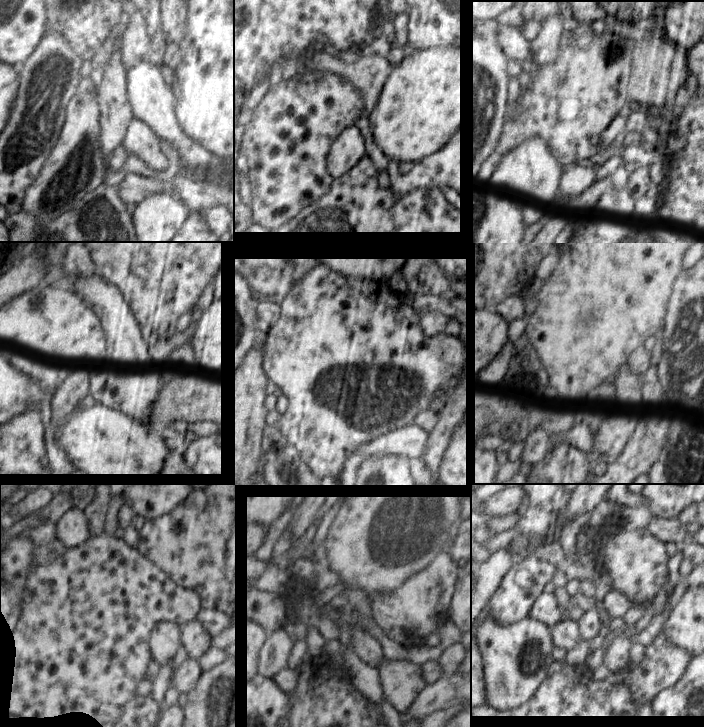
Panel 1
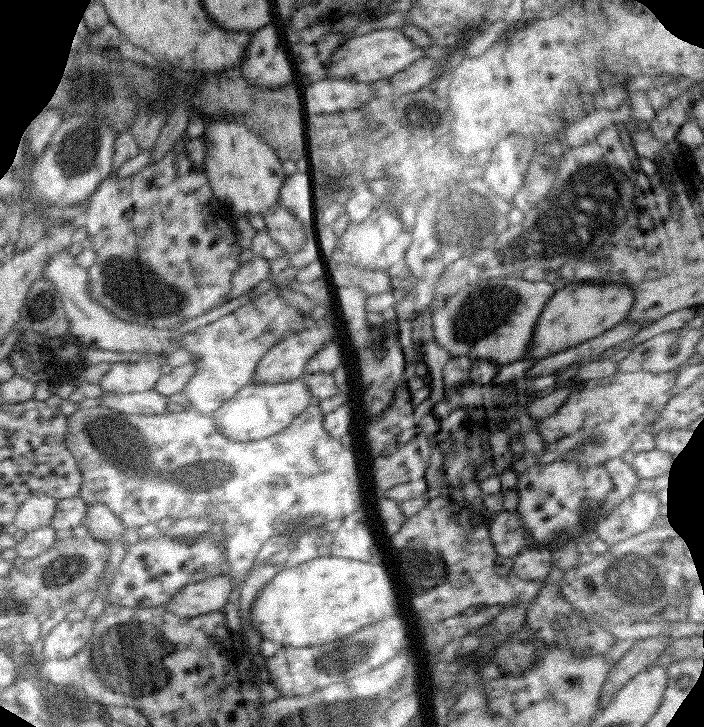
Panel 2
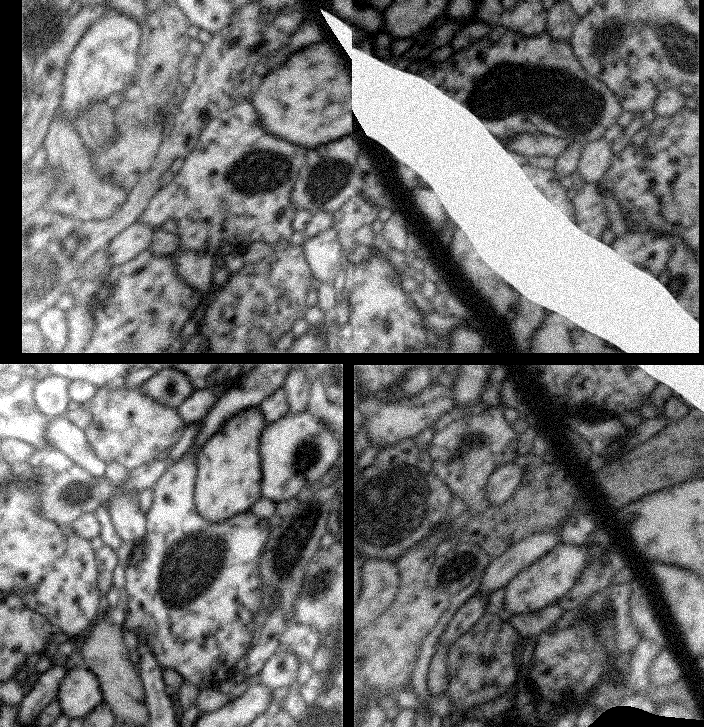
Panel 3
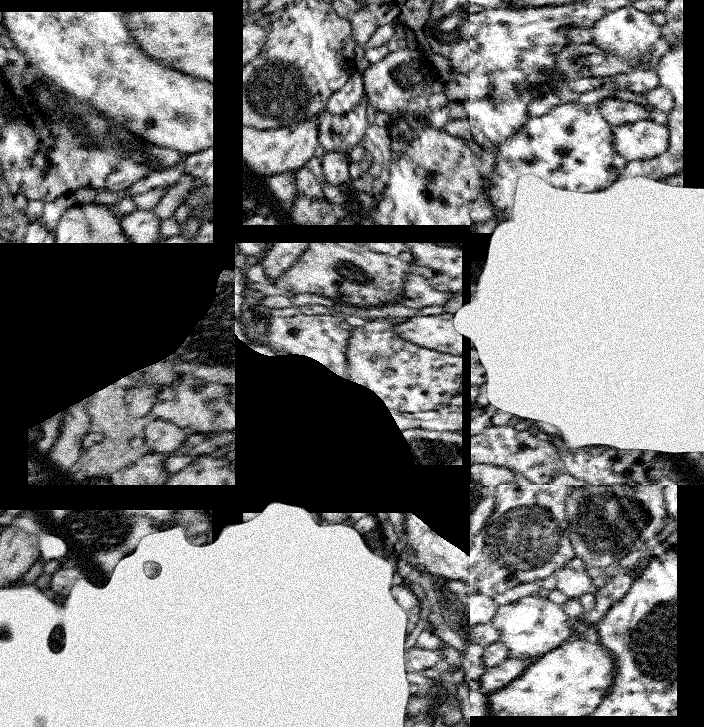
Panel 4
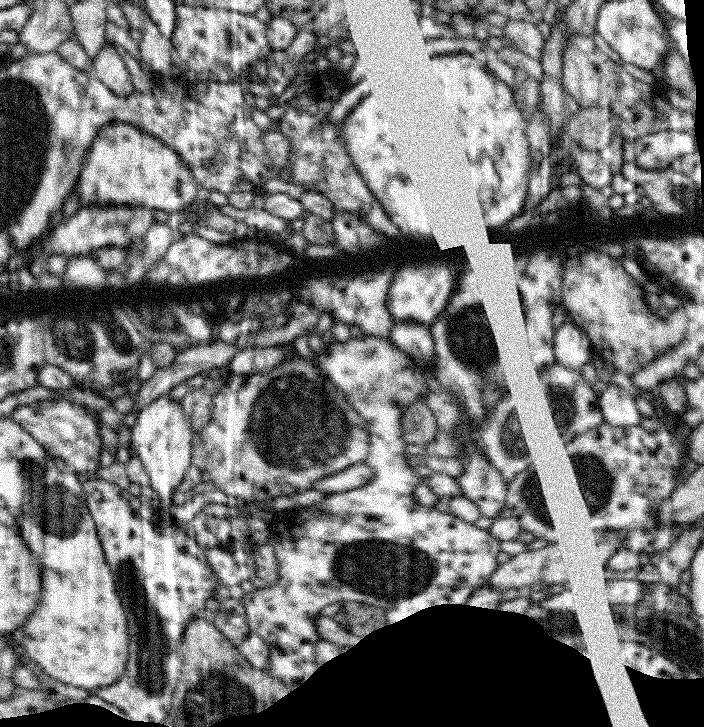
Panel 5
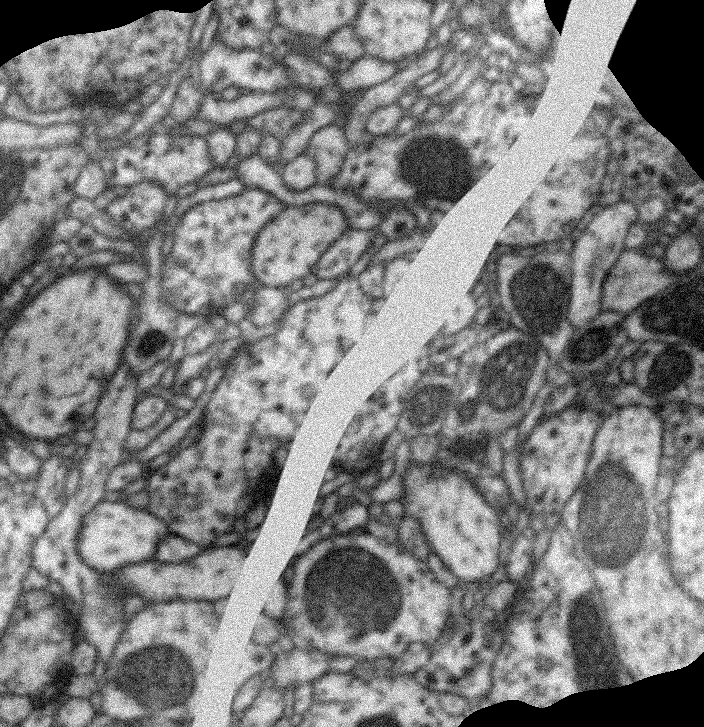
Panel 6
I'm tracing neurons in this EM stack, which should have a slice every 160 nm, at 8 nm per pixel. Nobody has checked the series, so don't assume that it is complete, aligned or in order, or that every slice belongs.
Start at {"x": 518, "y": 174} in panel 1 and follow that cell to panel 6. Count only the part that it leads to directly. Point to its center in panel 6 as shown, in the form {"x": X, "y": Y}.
{"x": 286, "y": 249}

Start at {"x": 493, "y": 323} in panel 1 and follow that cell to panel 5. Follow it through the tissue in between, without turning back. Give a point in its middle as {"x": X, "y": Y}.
{"x": 79, "y": 633}

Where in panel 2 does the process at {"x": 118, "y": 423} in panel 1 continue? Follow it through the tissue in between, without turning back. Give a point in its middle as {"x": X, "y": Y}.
{"x": 246, "y": 174}

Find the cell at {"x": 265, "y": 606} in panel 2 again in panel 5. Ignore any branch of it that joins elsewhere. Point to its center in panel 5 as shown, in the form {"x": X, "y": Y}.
{"x": 459, "y": 101}

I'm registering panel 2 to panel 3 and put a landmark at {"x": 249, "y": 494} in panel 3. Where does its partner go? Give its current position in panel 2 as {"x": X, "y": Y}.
{"x": 559, "y": 301}

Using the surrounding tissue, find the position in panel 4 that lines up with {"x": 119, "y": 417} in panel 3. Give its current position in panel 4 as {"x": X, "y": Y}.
{"x": 628, "y": 74}

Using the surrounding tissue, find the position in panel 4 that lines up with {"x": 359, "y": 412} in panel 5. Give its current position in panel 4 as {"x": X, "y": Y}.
{"x": 252, "y": 124}

